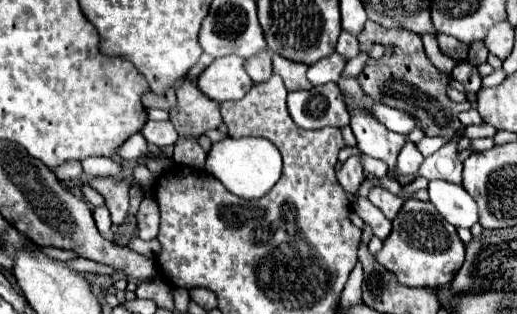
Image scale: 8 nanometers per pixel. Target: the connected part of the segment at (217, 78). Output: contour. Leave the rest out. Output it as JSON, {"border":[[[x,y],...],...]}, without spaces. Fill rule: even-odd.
{"border":[[[227,55],[215,59],[199,77],[197,87],[213,101],[223,103],[229,99],[241,99],[251,87],[253,79],[245,73],[245,59]]]}

